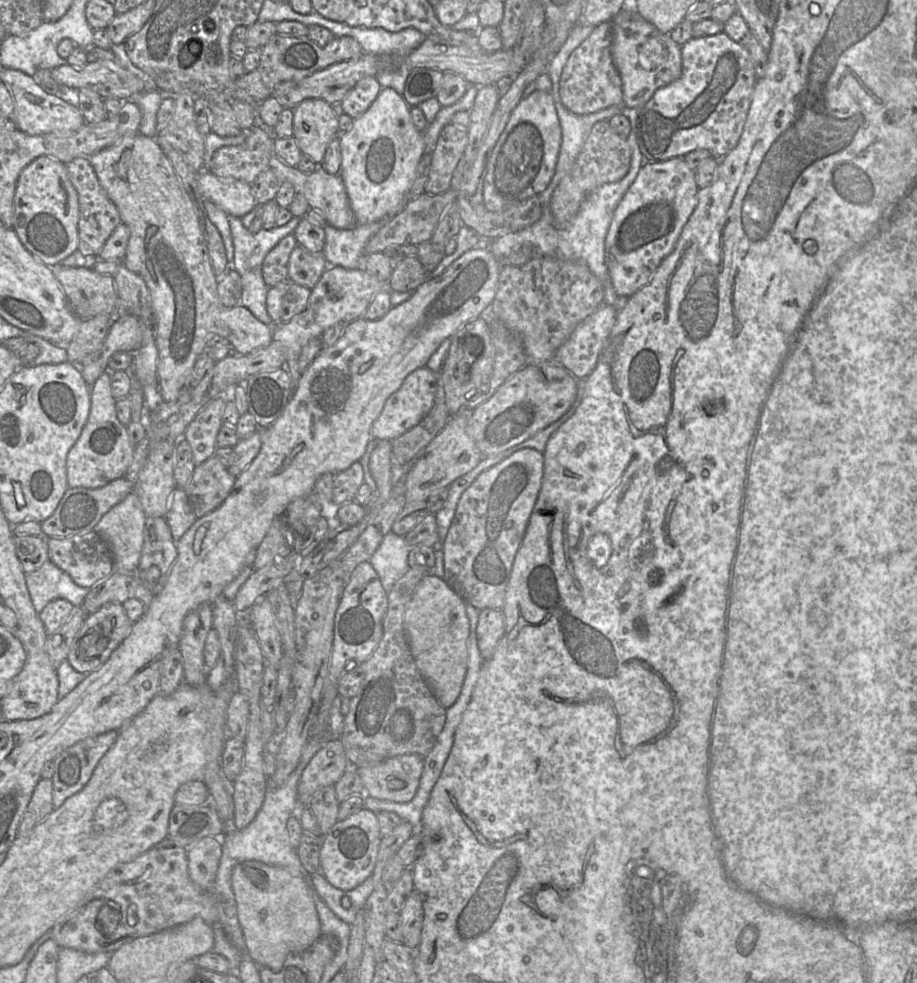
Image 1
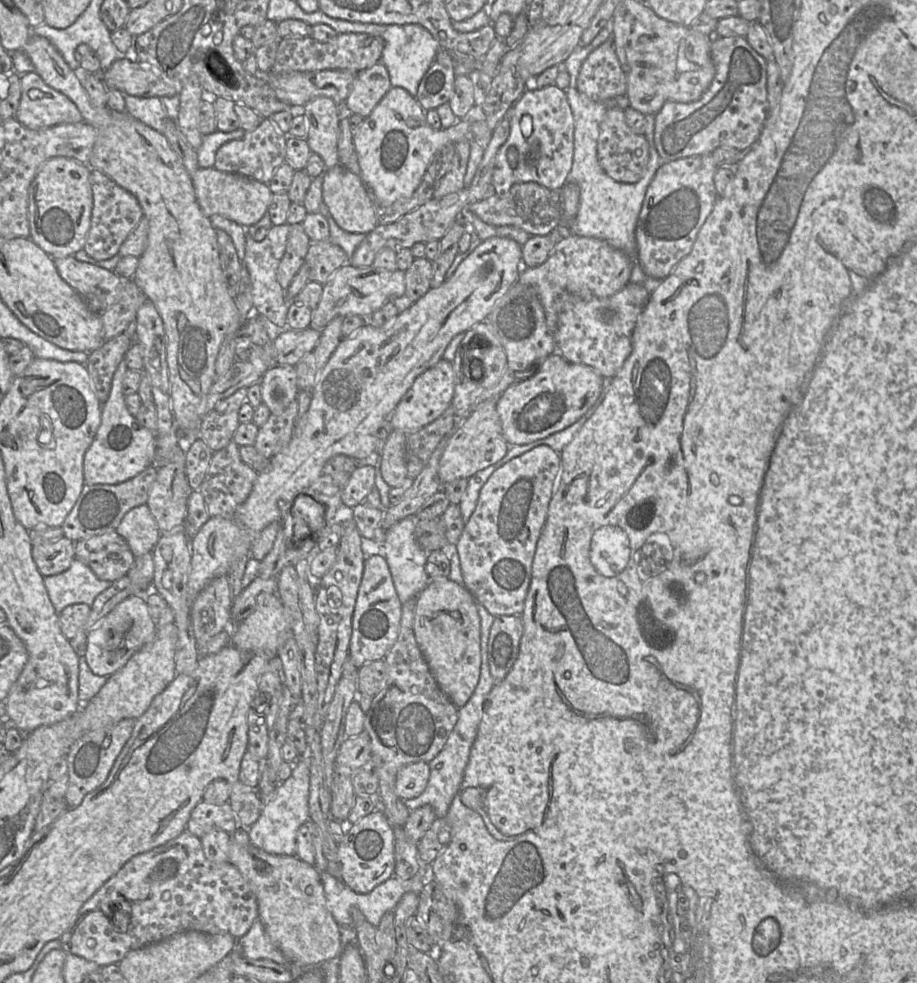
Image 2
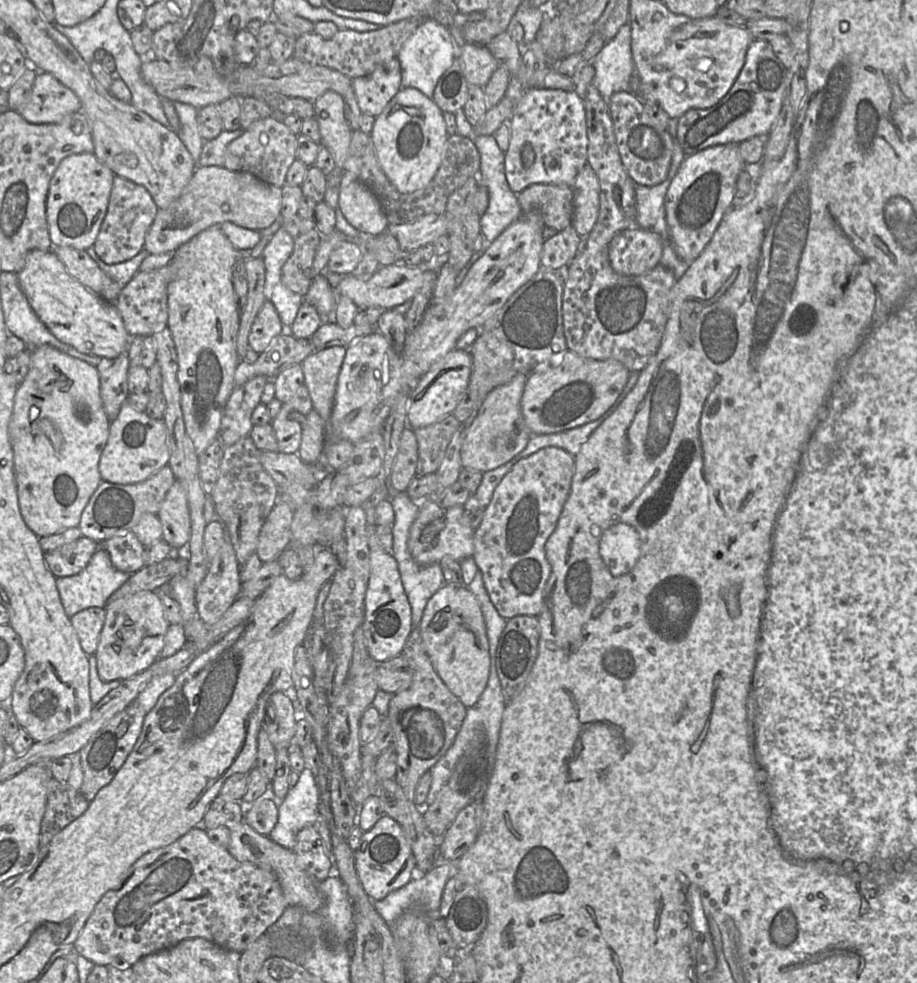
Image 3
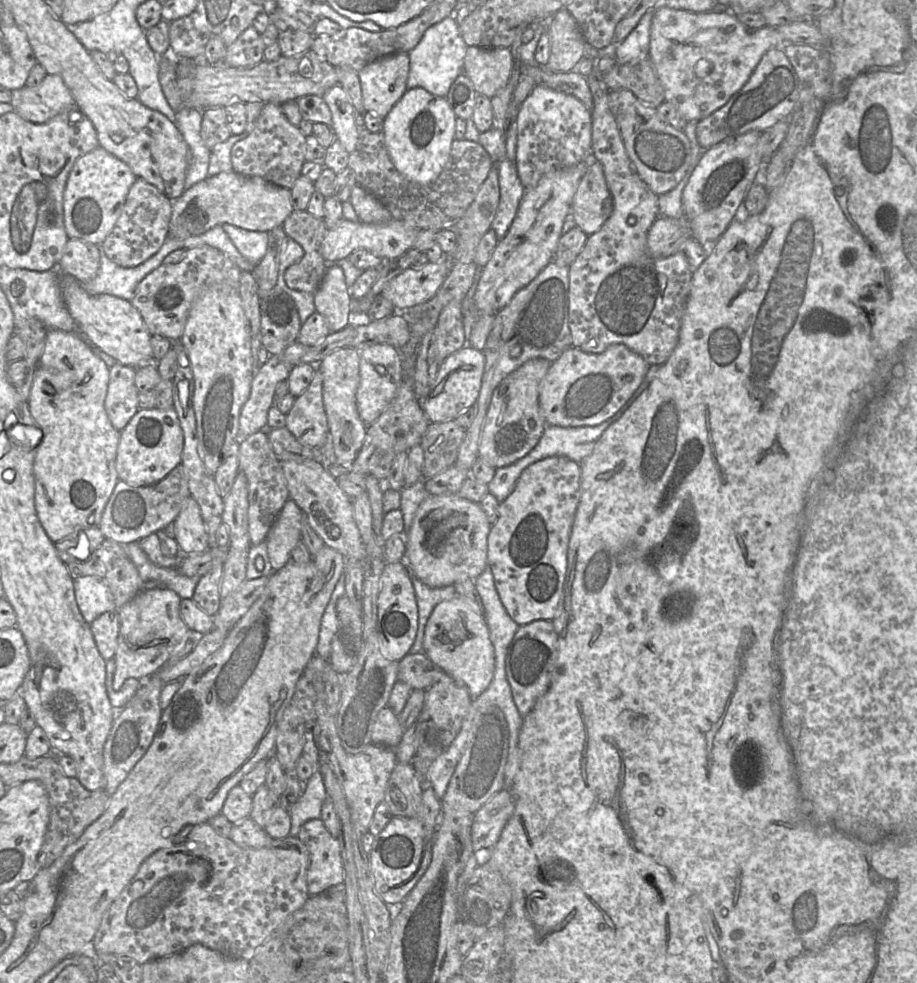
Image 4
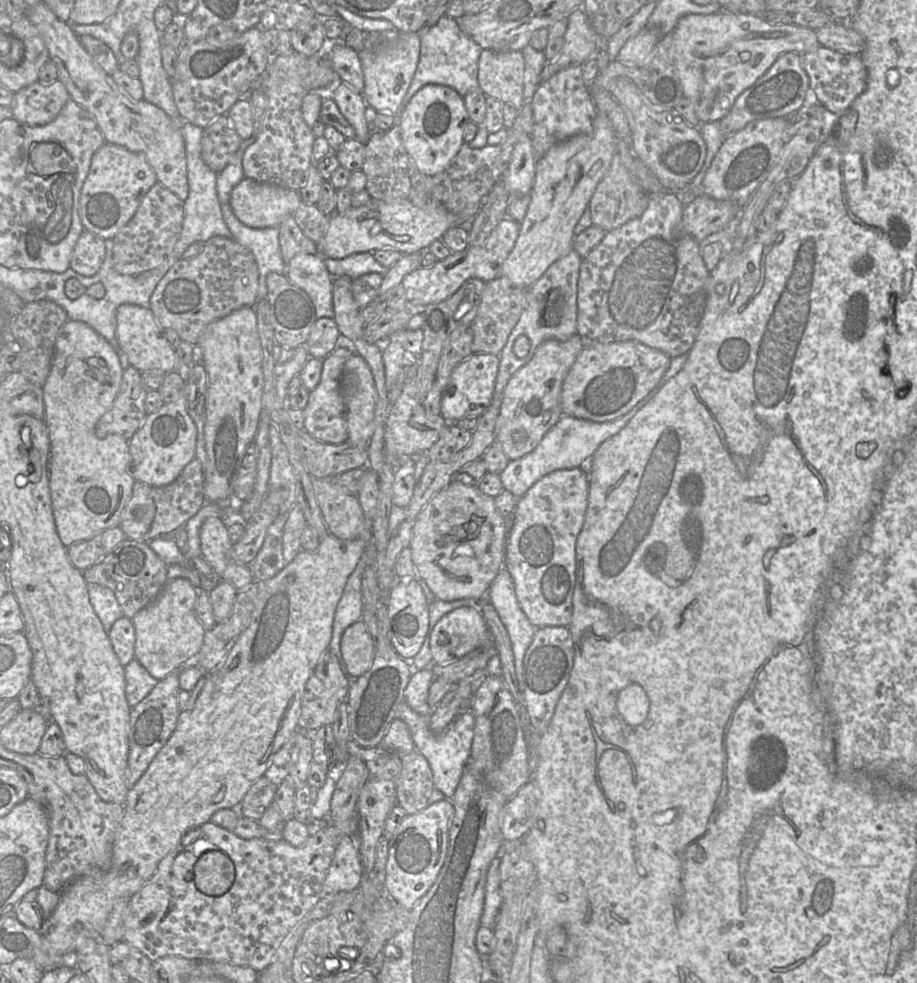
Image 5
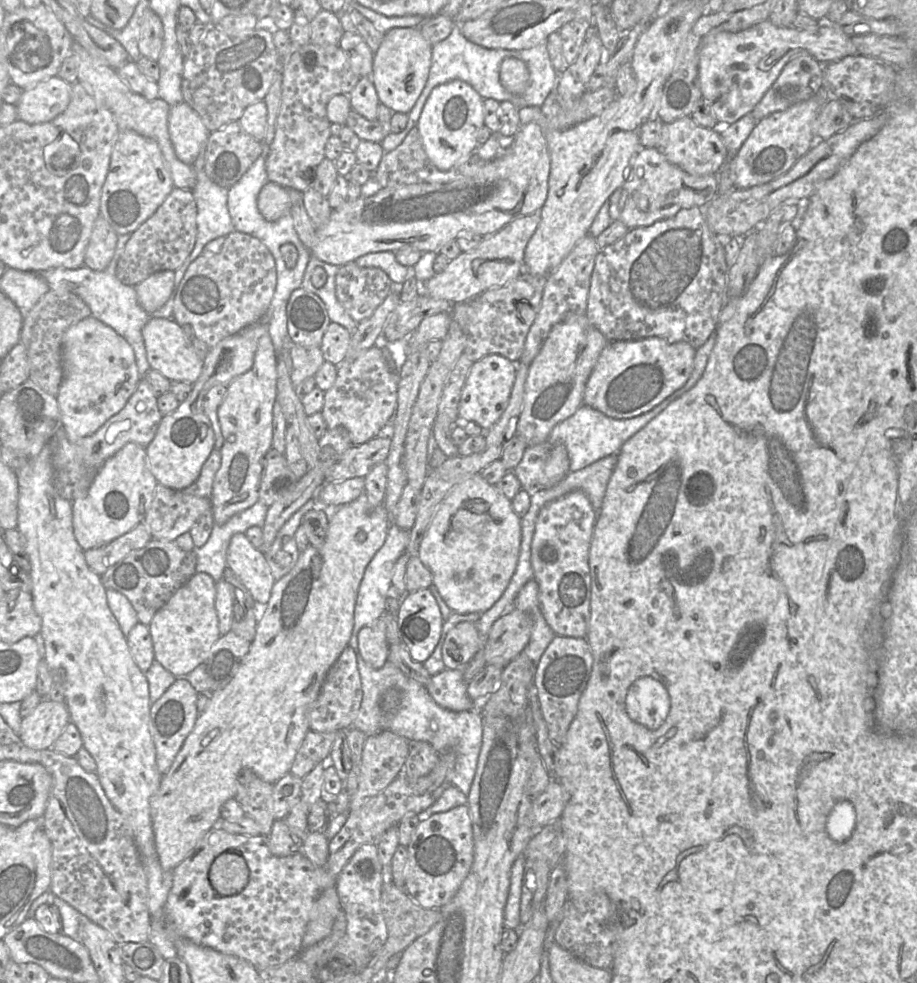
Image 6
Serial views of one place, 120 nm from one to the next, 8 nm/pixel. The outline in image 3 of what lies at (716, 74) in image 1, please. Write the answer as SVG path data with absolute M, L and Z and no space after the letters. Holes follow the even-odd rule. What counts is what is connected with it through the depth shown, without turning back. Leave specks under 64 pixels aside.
M754 39L728 93L713 106L689 109L675 120L675 142L688 156L711 146L739 144L751 137L768 135L789 94L793 74L775 55L767 40Z

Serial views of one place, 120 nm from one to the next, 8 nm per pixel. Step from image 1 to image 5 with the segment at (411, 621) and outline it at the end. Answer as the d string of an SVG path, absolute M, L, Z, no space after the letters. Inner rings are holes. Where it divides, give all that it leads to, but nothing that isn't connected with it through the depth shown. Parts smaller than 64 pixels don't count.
M460 607L444 615L429 633L433 662L448 664L486 644L483 617L471 607Z

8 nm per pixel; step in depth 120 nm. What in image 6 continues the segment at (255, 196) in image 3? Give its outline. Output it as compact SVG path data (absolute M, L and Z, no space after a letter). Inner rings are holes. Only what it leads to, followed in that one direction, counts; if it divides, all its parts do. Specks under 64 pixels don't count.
M266 183L259 192L257 198L257 207L265 220L274 222L290 213L290 209L294 204L299 202L303 194L295 189L289 187L282 187L276 183Z

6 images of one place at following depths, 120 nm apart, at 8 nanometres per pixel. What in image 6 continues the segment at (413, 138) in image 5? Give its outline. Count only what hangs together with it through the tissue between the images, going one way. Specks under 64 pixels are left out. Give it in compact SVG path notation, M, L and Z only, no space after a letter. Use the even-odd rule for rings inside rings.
M458 79L438 85L431 91L416 127L429 160L439 170L457 167L477 149L477 135L484 126L483 101L472 86Z

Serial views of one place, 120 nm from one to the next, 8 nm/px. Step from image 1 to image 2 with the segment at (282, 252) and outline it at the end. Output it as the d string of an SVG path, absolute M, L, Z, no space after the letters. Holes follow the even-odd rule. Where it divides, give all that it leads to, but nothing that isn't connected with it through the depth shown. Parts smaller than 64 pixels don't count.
M302 224L293 225L288 235L285 253L277 269L277 281L287 289L295 275L305 262L309 246L312 243Z

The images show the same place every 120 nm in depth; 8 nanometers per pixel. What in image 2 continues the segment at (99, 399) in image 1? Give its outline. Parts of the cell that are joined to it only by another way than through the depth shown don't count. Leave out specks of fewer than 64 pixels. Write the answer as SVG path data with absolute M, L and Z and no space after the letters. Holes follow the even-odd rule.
M124 361L117 367L108 399L101 406L101 423L96 436L85 453L83 476L85 485L116 485L127 481L153 463L157 433L141 427L125 405L122 381L128 368Z

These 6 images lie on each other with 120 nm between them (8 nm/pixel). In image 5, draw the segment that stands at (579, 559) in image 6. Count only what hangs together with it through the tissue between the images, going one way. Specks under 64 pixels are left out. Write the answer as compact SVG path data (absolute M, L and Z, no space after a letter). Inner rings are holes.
M584 467L553 471L518 498L508 529L504 567L509 572L518 604L536 627L568 627L576 585L576 546L589 499L589 478Z

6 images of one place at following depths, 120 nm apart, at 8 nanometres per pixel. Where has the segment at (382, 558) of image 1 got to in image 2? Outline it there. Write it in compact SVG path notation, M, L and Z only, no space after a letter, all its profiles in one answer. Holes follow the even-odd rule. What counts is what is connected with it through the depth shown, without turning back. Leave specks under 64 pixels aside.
M408 516L400 520L386 532L383 541L383 557L387 561L394 587L402 604L409 600L415 600L431 580L425 570L428 553L415 540L417 522L414 516Z

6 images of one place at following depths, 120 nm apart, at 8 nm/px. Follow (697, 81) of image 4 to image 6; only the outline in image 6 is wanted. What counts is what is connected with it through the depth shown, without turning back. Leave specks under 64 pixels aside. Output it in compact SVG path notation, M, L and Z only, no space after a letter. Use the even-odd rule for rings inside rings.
M768 19L739 32L707 34L698 49L702 110L720 124L736 122L752 112L784 66L800 54L808 54L820 63L828 63L859 53L850 35L826 24L803 30L779 27Z

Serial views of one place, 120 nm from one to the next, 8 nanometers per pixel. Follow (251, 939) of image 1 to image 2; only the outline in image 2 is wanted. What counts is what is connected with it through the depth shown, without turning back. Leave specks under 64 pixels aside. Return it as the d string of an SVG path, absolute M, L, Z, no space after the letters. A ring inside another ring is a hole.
M240 826L230 834L229 861L250 883L257 897L258 920L263 924L272 943L290 962L289 967L313 967L329 960L338 960L344 946L339 925L327 909L319 871L297 856L270 854L255 847L250 842L247 829Z

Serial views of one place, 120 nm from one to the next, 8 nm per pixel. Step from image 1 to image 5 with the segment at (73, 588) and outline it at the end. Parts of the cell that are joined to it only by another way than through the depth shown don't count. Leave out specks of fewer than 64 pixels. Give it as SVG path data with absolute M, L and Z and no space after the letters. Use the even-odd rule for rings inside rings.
M88 583L88 594L95 613L108 632L115 621L124 616L114 592L103 585Z

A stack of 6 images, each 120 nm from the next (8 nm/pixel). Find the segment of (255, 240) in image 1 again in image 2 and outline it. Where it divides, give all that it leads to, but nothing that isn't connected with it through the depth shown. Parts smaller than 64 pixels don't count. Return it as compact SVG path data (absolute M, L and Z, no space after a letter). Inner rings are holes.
M293 225L272 226L262 241L254 241L247 233L246 249L242 265L247 269L252 283L254 313L265 319L276 331L287 327L289 301L285 291L277 281L277 269L285 253L288 235Z

